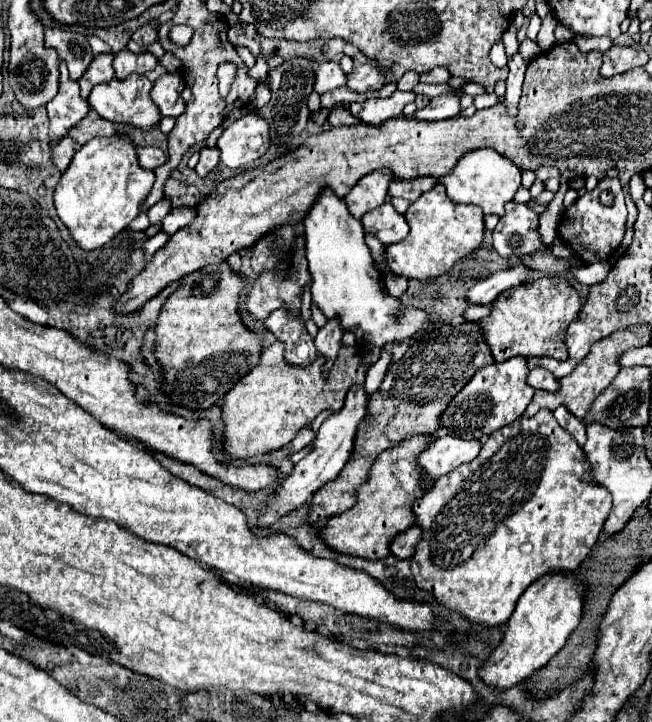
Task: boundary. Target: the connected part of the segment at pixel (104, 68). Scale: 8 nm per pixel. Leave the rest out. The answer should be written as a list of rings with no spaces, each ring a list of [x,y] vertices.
[[[108,52],[108,54],[96,54],[94,56],[94,60],[90,62],[90,66],[82,74],[82,78],[78,80],[84,98],[88,98],[88,94],[90,94],[90,90],[92,90],[94,84],[100,84],[104,80],[112,80],[114,78],[112,60],[114,60],[112,52]]]

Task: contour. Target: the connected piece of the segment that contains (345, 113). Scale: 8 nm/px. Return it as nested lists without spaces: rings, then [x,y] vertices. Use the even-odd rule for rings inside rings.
[[[336,106],[336,108],[332,110],[332,114],[328,116],[328,120],[330,120],[332,126],[342,126],[342,124],[352,126],[352,124],[360,124],[360,120],[356,120],[356,116],[354,116],[350,110],[342,108],[342,106]]]

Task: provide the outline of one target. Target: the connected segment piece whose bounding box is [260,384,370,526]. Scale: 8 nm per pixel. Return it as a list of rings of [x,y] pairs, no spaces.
[[[354,384],[350,390],[348,390],[348,396],[346,396],[346,404],[340,412],[336,412],[334,416],[328,416],[324,420],[324,424],[320,426],[320,432],[316,436],[316,442],[314,442],[314,450],[312,454],[308,454],[304,460],[300,460],[292,474],[286,478],[286,482],[278,488],[278,496],[268,502],[268,506],[262,508],[262,516],[260,516],[260,526],[270,526],[276,522],[278,516],[286,514],[286,512],[292,512],[296,510],[298,506],[306,504],[312,500],[314,492],[320,490],[326,482],[334,480],[340,470],[346,466],[346,462],[350,460],[350,456],[354,454],[354,442],[356,442],[356,434],[358,434],[358,428],[360,424],[366,420],[368,416],[368,394],[364,390],[362,384]]]

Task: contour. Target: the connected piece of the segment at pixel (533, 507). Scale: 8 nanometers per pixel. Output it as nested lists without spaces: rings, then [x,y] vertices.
[[[542,408],[538,410],[532,418],[520,418],[514,424],[508,424],[496,432],[492,432],[492,436],[488,436],[488,440],[484,442],[480,454],[476,456],[476,460],[462,464],[460,468],[456,468],[454,472],[440,476],[434,484],[434,488],[420,500],[416,500],[416,524],[424,528],[424,536],[420,540],[420,544],[416,546],[416,554],[412,560],[412,578],[416,580],[416,584],[428,592],[432,592],[436,596],[438,602],[442,602],[444,606],[450,606],[452,610],[458,610],[462,616],[468,616],[472,622],[478,624],[488,624],[488,626],[496,626],[496,624],[504,624],[514,608],[518,598],[524,594],[524,590],[540,576],[548,574],[550,570],[562,570],[562,572],[572,572],[576,570],[582,560],[590,554],[592,546],[598,540],[600,530],[604,528],[604,522],[612,510],[612,496],[608,492],[608,488],[596,484],[596,482],[582,482],[582,476],[588,474],[590,464],[588,460],[584,460],[584,450],[576,444],[576,440],[556,422],[552,410]]]

